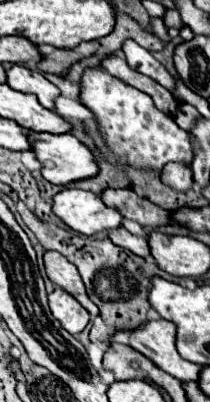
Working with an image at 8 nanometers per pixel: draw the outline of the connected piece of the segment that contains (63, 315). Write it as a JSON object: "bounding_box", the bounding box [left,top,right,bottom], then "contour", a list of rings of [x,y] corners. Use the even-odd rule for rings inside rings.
{"bounding_box":[48,288,90,334],"contour":[[[56,288],[52,294],[48,294],[48,306],[60,326],[70,334],[80,334],[86,328],[90,314],[78,304],[74,296],[64,292],[62,288]]]}

